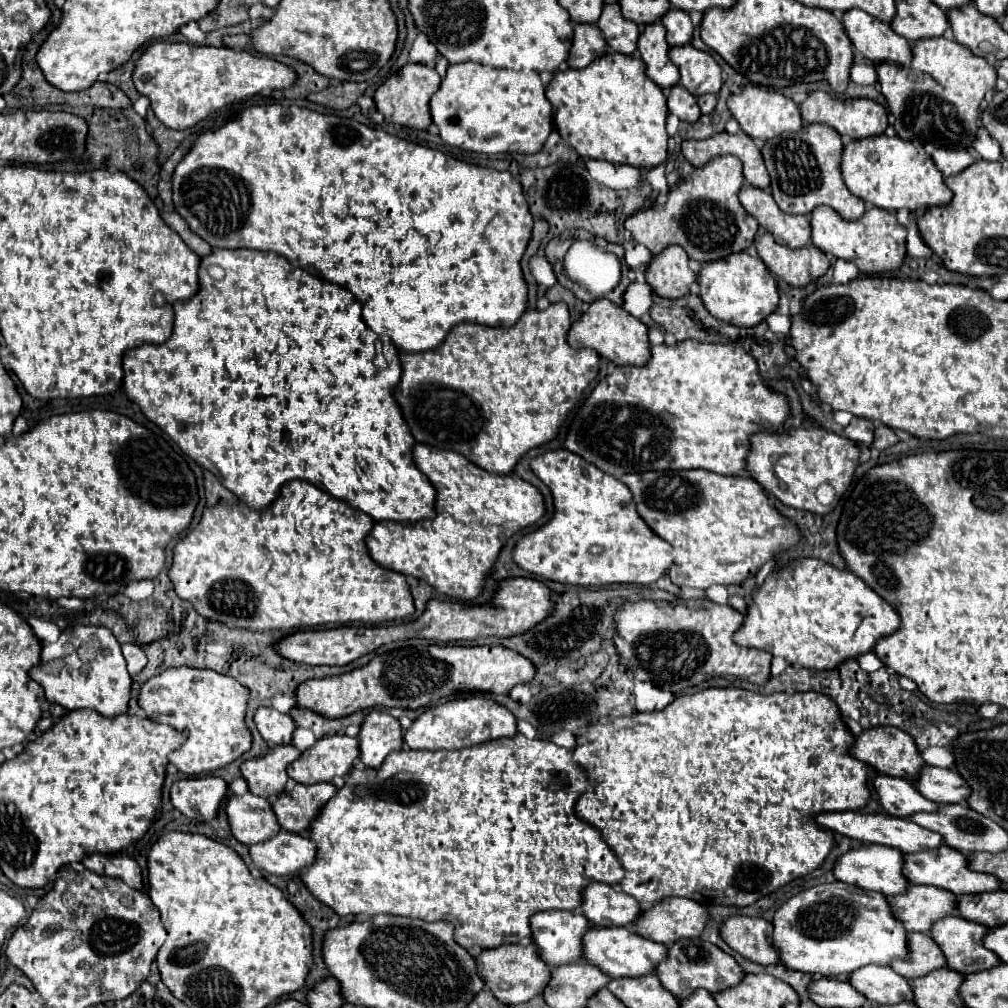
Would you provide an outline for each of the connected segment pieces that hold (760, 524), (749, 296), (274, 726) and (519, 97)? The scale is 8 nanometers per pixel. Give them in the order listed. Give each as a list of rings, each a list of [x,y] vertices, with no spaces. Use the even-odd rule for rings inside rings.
[[[706,469],[692,471],[650,471],[624,475],[626,483],[634,495],[638,511],[650,529],[658,533],[674,549],[674,565],[670,567],[670,579],[676,585],[708,589],[710,585],[732,585],[744,583],[748,577],[754,577],[762,565],[776,559],[780,553],[804,543],[804,535],[796,521],[784,517],[774,505],[762,485],[752,477],[728,477],[710,473]]]
[[[734,253],[726,259],[718,259],[716,263],[704,265],[698,273],[698,283],[700,297],[710,315],[736,327],[754,327],[762,323],[770,313],[776,311],[780,301],[778,283],[766,269],[764,261],[748,253]]]
[[[260,707],[254,713],[254,723],[268,745],[290,745],[296,731],[296,721],[288,713],[272,707]]]
[[[474,61],[450,65],[440,89],[430,101],[430,113],[434,125],[440,129],[440,137],[454,147],[476,151],[476,153],[524,153],[534,155],[542,151],[548,135],[554,131],[552,105],[546,97],[546,87],[536,71],[514,71],[514,69],[492,69]]]

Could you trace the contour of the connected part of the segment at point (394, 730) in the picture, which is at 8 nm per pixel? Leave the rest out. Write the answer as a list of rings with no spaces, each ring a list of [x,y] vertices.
[[[370,711],[360,727],[360,761],[366,767],[380,767],[384,759],[404,749],[404,735],[398,719],[384,711]]]

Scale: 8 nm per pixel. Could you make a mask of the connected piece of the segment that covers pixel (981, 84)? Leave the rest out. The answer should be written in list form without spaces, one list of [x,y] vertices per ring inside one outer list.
[[[934,37],[934,39],[920,39],[912,45],[914,59],[908,67],[888,65],[882,63],[876,67],[880,91],[888,101],[890,113],[896,117],[894,129],[900,139],[916,141],[920,145],[932,143],[940,149],[970,149],[976,133],[982,125],[980,121],[980,103],[984,101],[988,91],[996,89],[996,69],[982,57],[972,55],[970,49],[962,47],[954,39],[948,37]]]

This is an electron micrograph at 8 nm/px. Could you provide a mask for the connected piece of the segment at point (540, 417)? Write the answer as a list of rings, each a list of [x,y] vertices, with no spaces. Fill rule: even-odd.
[[[552,303],[544,311],[528,309],[510,329],[460,323],[452,327],[440,347],[424,353],[400,353],[402,379],[394,397],[414,439],[430,447],[458,451],[490,473],[514,473],[528,449],[558,437],[568,413],[582,401],[590,381],[598,377],[600,355],[590,349],[572,349],[566,341],[570,327],[566,303]]]

